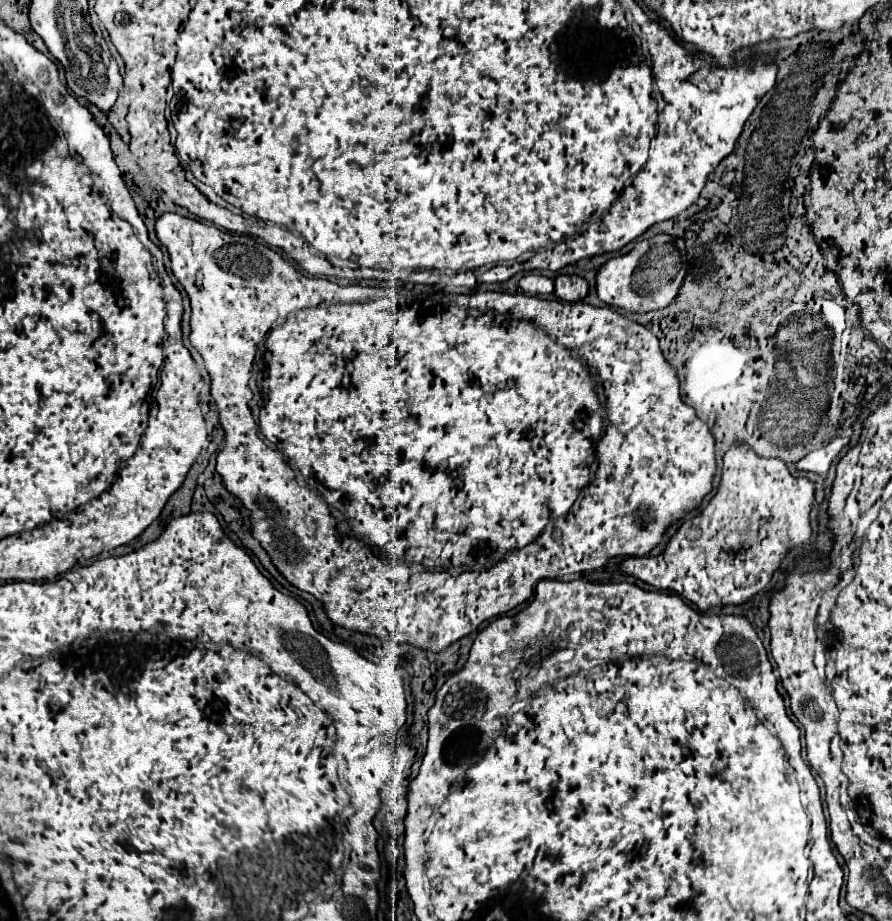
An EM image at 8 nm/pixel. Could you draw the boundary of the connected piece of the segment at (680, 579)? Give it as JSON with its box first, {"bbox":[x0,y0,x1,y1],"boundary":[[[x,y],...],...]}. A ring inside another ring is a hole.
{"bbox":[669,441,815,611],"boundary":[[[737,441],[729,447],[729,451],[723,455],[723,475],[721,475],[721,483],[713,495],[713,499],[709,501],[709,505],[699,513],[699,517],[693,517],[689,521],[685,521],[677,533],[671,537],[669,541],[669,591],[675,591],[677,595],[685,597],[687,601],[691,601],[693,605],[697,605],[701,611],[707,611],[711,607],[725,607],[725,605],[743,605],[747,601],[751,601],[759,591],[763,591],[769,583],[773,573],[781,567],[781,561],[787,557],[787,553],[797,547],[797,545],[807,545],[811,543],[811,521],[809,521],[809,513],[811,507],[815,503],[815,485],[813,481],[809,481],[803,475],[791,475],[787,465],[781,463],[781,459],[765,459],[761,455],[757,455],[755,451],[749,449],[749,445],[745,441]],[[691,527],[699,527],[701,529],[701,537],[699,539],[687,539],[687,529]]]}

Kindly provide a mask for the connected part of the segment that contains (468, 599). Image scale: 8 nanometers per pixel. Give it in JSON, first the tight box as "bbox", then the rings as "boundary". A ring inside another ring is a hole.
{"bbox":[155,213,715,651],"boundary":[[[163,213],[163,215],[161,215],[161,217],[159,217],[159,219],[157,219],[157,221],[155,221],[155,231],[157,231],[157,237],[159,237],[159,241],[161,241],[161,243],[163,243],[163,245],[165,245],[165,247],[167,247],[167,251],[169,251],[169,257],[171,257],[171,269],[173,269],[173,275],[175,275],[175,277],[177,277],[177,279],[179,279],[179,283],[181,283],[181,285],[183,285],[183,289],[185,289],[185,291],[187,291],[187,295],[189,295],[189,299],[191,299],[191,335],[189,335],[189,339],[191,339],[191,343],[193,343],[193,347],[195,347],[195,349],[197,349],[197,351],[199,351],[199,353],[201,353],[201,355],[203,355],[203,359],[205,359],[205,367],[207,367],[207,369],[209,369],[209,375],[211,375],[211,395],[213,395],[213,399],[215,399],[215,403],[217,403],[217,407],[219,407],[219,419],[221,419],[221,425],[223,425],[223,429],[225,429],[225,439],[227,439],[227,447],[225,447],[225,449],[223,449],[223,451],[221,451],[221,453],[219,453],[219,455],[217,455],[217,473],[219,473],[219,475],[221,475],[221,477],[223,477],[223,483],[225,483],[225,487],[227,487],[227,489],[229,489],[229,491],[231,491],[231,493],[233,493],[233,495],[237,495],[237,497],[239,497],[239,499],[241,499],[241,501],[243,501],[243,505],[245,505],[245,507],[247,507],[247,509],[249,509],[249,511],[251,511],[251,519],[253,519],[253,537],[255,537],[255,539],[259,539],[259,541],[261,541],[261,545],[263,545],[263,549],[265,549],[265,551],[267,551],[267,553],[269,553],[269,555],[271,555],[271,561],[273,561],[273,565],[275,565],[275,567],[277,567],[277,569],[279,569],[279,571],[281,571],[281,575],[283,575],[283,577],[285,577],[285,579],[287,579],[287,581],[289,581],[289,583],[291,583],[291,585],[295,585],[295,587],[299,587],[299,589],[303,589],[303,591],[307,591],[307,593],[311,593],[311,595],[315,595],[315,597],[317,597],[317,599],[319,599],[319,601],[321,601],[321,603],[323,603],[323,605],[325,605],[325,609],[327,609],[327,615],[329,615],[329,619],[331,619],[331,621],[335,621],[335,623],[341,623],[341,625],[345,625],[345,627],[349,627],[349,629],[357,629],[357,631],[363,631],[363,633],[371,633],[371,635],[377,635],[377,637],[381,637],[381,639],[385,639],[385,635],[383,635],[383,627],[385,627],[385,629],[387,629],[387,631],[389,631],[389,633],[391,633],[391,635],[389,635],[389,639],[393,639],[393,641],[395,641],[395,643],[413,643],[413,645],[415,645],[415,647],[421,647],[421,649],[429,649],[429,651],[441,651],[441,649],[443,649],[443,647],[447,647],[447,645],[451,645],[451,643],[453,643],[453,641],[457,641],[457,639],[461,639],[461,637],[463,637],[463,635],[467,635],[467,633],[471,633],[471,631],[475,631],[475,629],[477,629],[477,627],[479,627],[479,625],[481,625],[481,621],[485,621],[485,619],[487,619],[487,617],[491,617],[491,615],[501,615],[501,613],[507,613],[507,611],[511,611],[511,609],[515,609],[515,607],[517,607],[517,605],[521,605],[521,603],[523,603],[523,601],[527,601],[527,599],[529,599],[529,597],[531,597],[531,593],[533,593],[533,587],[535,587],[535,585],[537,585],[537,583],[539,583],[539,581],[541,581],[541,579],[557,579],[557,577],[563,577],[563,575],[567,575],[567,573],[579,573],[579,571],[591,571],[591,569],[599,569],[599,567],[603,567],[603,565],[607,565],[607,561],[609,561],[609,559],[611,559],[611,557],[617,557],[617,555],[623,555],[623,557],[643,557],[643,555],[647,555],[647,553],[649,553],[649,551],[651,551],[651,549],[653,549],[653,547],[655,547],[655,545],[657,545],[657,543],[661,543],[661,535],[663,535],[663,531],[665,531],[665,529],[667,529],[667,527],[669,527],[669,525],[671,525],[671,523],[673,523],[673,521],[677,521],[677,519],[681,519],[681,517],[683,517],[683,515],[685,515],[685,513],[687,513],[687,511],[691,511],[691,509],[695,509],[695,507],[697,507],[697,505],[699,505],[699,503],[701,503],[701,499],[703,499],[703,497],[705,497],[705,495],[707,495],[707,493],[709,493],[709,491],[711,491],[711,483],[713,483],[713,475],[715,475],[715,439],[713,439],[713,435],[711,435],[711,431],[709,431],[709,427],[707,427],[707,425],[705,425],[705,423],[703,423],[703,421],[701,421],[701,419],[699,419],[699,417],[697,417],[697,415],[695,415],[695,411],[693,411],[693,407],[689,407],[689,405],[685,405],[685,403],[683,403],[683,401],[681,401],[681,397],[679,397],[679,379],[677,379],[677,375],[675,375],[675,371],[673,371],[673,367],[671,367],[671,365],[669,365],[669,363],[665,363],[665,359],[663,359],[663,353],[661,353],[661,349],[659,349],[659,339],[657,339],[657,337],[655,337],[655,335],[653,335],[653,333],[651,333],[651,331],[649,331],[649,329],[647,329],[647,327],[643,327],[643,325],[639,325],[639,323],[635,323],[635,321],[629,321],[629,319],[627,319],[627,317],[623,317],[623,315],[619,315],[619,313],[615,313],[615,311],[613,311],[613,309],[609,309],[609,307],[593,307],[593,305],[587,305],[587,303],[581,303],[581,301],[577,301],[577,303],[559,303],[559,301],[547,301],[547,299],[539,299],[539,297],[531,297],[531,295],[509,295],[509,293],[493,293],[493,291],[487,291],[487,293],[475,293],[475,295],[445,295],[445,293],[437,293],[437,291],[431,291],[431,289],[425,289],[425,287],[423,287],[423,291],[421,291],[421,287],[411,287],[411,289],[407,289],[407,287],[399,287],[399,289],[397,289],[397,287],[395,287],[395,289],[371,289],[371,287],[339,287],[339,285],[335,285],[335,283],[331,283],[331,281],[323,281],[323,279],[309,279],[309,277],[305,277],[305,275],[303,275],[303,273],[301,273],[301,271],[297,271],[297,269],[295,269],[295,267],[293,267],[293,263],[291,263],[291,261],[287,261],[287,259],[285,259],[285,257],[281,257],[281,255],[279,255],[279,253],[277,253],[277,251],[273,251],[273,249],[269,249],[269,247],[267,247],[267,245],[263,245],[263,243],[259,243],[259,241],[255,241],[255,239],[253,239],[253,237],[249,237],[249,235],[237,235],[237,233],[229,233],[229,231],[223,231],[223,229],[217,229],[217,227],[211,227],[211,225],[207,225],[207,223],[201,223],[201,221],[195,221],[195,219],[189,219],[189,217],[183,217],[183,215],[177,215],[177,213]],[[271,329],[273,329],[273,335],[271,335],[271,337],[269,337],[269,339],[267,339],[267,349],[265,349],[265,353],[263,353],[263,365],[261,365],[261,367],[259,367],[259,373],[257,373],[257,383],[259,383],[259,387],[263,387],[263,389],[261,389],[261,395],[263,395],[263,403],[261,403],[261,413],[259,413],[259,423],[257,423],[257,421],[255,421],[255,419],[253,419],[253,413],[251,413],[251,407],[249,407],[249,401],[251,401],[251,397],[253,397],[253,391],[251,391],[251,387],[249,387],[249,379],[251,379],[251,369],[253,369],[253,359],[255,359],[255,353],[257,353],[257,341],[261,341],[261,339],[263,339],[263,337],[265,337],[265,335],[267,335],[267,331],[271,331]],[[277,347],[291,347],[291,351],[293,351],[293,355],[289,355],[289,363],[293,363],[293,367],[285,367],[285,363],[281,363],[281,355],[273,355],[273,351],[277,351]],[[573,351],[575,351],[575,353],[577,353],[577,357],[579,357],[579,359],[581,359],[581,361],[583,361],[583,363],[585,363],[585,365],[587,365],[587,367],[589,367],[589,371],[590,371],[590,373],[591,373],[591,375],[593,375],[593,376],[597,376],[597,379],[599,379],[599,383],[601,383],[601,387],[603,387],[603,393],[605,393],[605,431],[603,431],[603,433],[601,433],[601,427],[603,427],[603,423],[601,423],[601,415],[603,415],[603,411],[601,411],[601,405],[599,405],[599,399],[597,399],[597,395],[595,395],[595,391],[593,391],[593,385],[595,385],[595,383],[593,383],[593,377],[591,377],[591,375],[589,375],[589,371],[585,371],[585,367],[581,367],[581,361],[579,361],[579,359],[577,359],[577,357],[575,357],[575,355],[573,355]],[[259,425],[261,425],[261,431],[263,431],[263,435],[265,435],[265,437],[267,437],[267,439],[269,439],[269,441],[273,441],[273,443],[275,443],[275,445],[277,445],[277,449],[281,449],[281,451],[283,451],[283,453],[285,453],[285,455],[287,455],[287,457],[289,457],[289,461],[291,461],[291,463],[293,463],[293,465],[295,465],[295,467],[297,467],[297,469],[299,469],[299,471],[301,471],[301,473],[303,473],[303,477],[305,477],[305,479],[307,479],[307,483],[309,483],[309,485],[315,485],[315,487],[317,487],[317,485],[325,485],[325,489],[327,489],[327,491],[325,491],[325,493],[323,493],[323,497],[325,497],[325,499],[323,499],[323,497],[321,497],[321,495],[319,495],[319,493],[317,493],[317,491],[315,491],[315,489],[311,489],[311,487],[301,487],[301,485],[299,485],[299,483],[297,483],[297,479],[295,479],[295,471],[293,471],[293,467],[291,467],[291,463],[287,463],[287,461],[285,461],[285,455],[281,455],[281,451],[277,451],[277,449],[271,449],[271,447],[269,447],[269,445],[267,445],[267,443],[265,443],[265,441],[263,441],[263,439],[261,439],[261,435],[259,435],[259,433],[261,433],[261,431],[259,431]],[[593,443],[597,443],[597,444],[596,444],[596,447],[595,447],[595,450],[596,450],[596,457],[597,457],[597,459],[599,459],[599,467],[597,467],[597,473],[596,473],[596,475],[595,475],[595,479],[593,479],[593,483],[591,483],[591,485],[589,485],[589,487],[585,487],[585,491],[583,491],[583,493],[581,493],[581,499],[577,499],[577,497],[579,497],[579,491],[581,491],[581,489],[583,489],[583,471],[585,471],[585,465],[587,465],[587,467],[591,467],[591,465],[593,465],[593,463],[595,463],[595,459],[593,459],[593,457],[595,457],[595,451],[593,451]],[[575,499],[577,499],[577,511],[569,511],[569,509],[571,509],[571,505],[573,505],[573,503],[575,503]],[[325,501],[327,501],[327,503],[329,503],[329,505],[331,505],[331,507],[335,507],[335,509],[339,509],[339,511],[341,511],[341,513],[343,513],[343,515],[345,515],[345,519],[347,519],[347,521],[349,521],[349,523],[351,523],[351,529],[353,529],[353,533],[355,533],[355,535],[357,535],[357,537],[359,537],[359,539],[357,539],[357,537],[341,537],[341,535],[339,535],[339,531],[337,531],[337,525],[339,525],[339,521],[337,521],[337,519],[335,519],[335,517],[333,517],[333,515],[331,515],[331,511],[329,511],[329,505],[327,505],[327,503],[325,503]],[[361,539],[365,539],[365,543],[369,543],[369,545],[375,545],[375,547],[379,547],[379,549],[381,549],[381,551],[385,551],[385,553],[387,553],[387,555],[389,555],[389,557],[391,557],[391,559],[405,559],[405,561],[407,561],[407,563],[423,563],[423,565],[431,565],[431,567],[443,567],[443,565],[447,565],[447,563],[453,563],[453,565],[469,565],[469,567],[489,567],[489,563],[497,563],[497,559],[501,559],[501,555],[505,555],[505,551],[509,551],[509,549],[517,549],[517,547],[523,547],[523,549],[517,549],[517,551],[509,551],[509,555],[505,555],[505,557],[503,557],[503,559],[501,559],[501,561],[499,561],[499,563],[497,563],[497,565],[493,565],[493,567],[489,567],[489,569],[483,569],[483,571],[463,571],[463,573],[461,573],[461,575],[457,575],[457,577],[453,577],[453,575],[449,575],[449,573],[445,573],[445,571],[441,571],[441,569],[439,569],[439,571],[437,571],[437,569],[433,569],[433,571],[419,571],[419,573],[411,573],[411,569],[409,569],[409,567],[408,567],[408,566],[407,566],[407,565],[406,565],[406,564],[405,564],[405,563],[404,563],[404,562],[403,562],[403,561],[402,561],[402,563],[394,563],[394,562],[392,562],[392,561],[390,561],[390,560],[389,560],[389,559],[386,559],[386,558],[385,558],[385,555],[381,555],[381,553],[380,553],[380,552],[379,552],[379,551],[378,551],[378,550],[377,550],[377,549],[375,549],[375,547],[369,547],[369,545],[365,545],[365,543],[363,543],[363,541],[361,541]]]}

